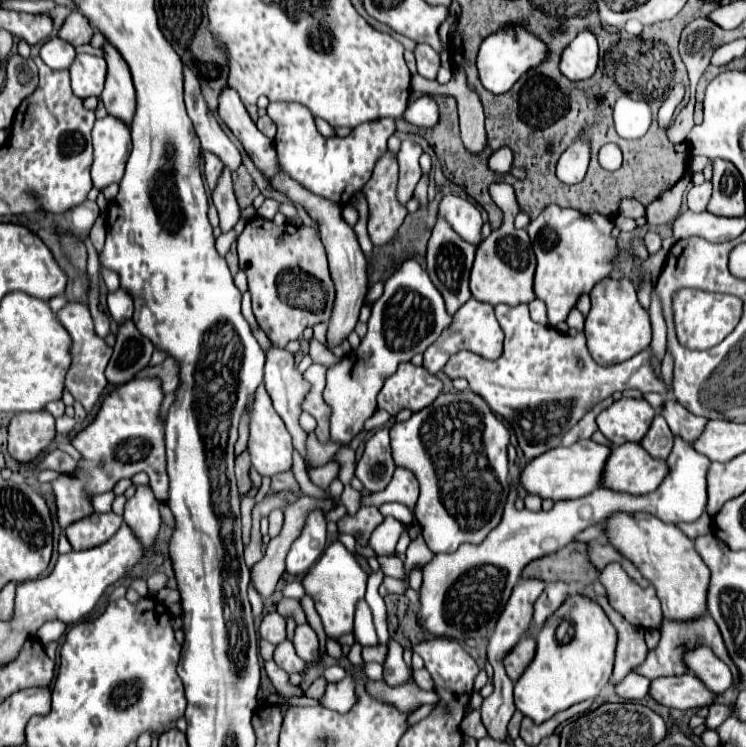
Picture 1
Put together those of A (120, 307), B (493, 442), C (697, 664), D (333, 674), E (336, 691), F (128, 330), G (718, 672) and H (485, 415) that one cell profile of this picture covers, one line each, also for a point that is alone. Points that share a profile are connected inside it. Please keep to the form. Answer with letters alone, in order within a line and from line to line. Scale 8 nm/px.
A
B H
C G
D
E
F

